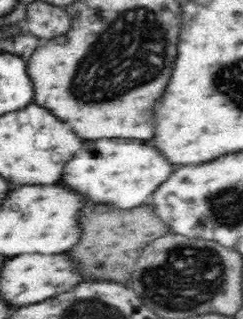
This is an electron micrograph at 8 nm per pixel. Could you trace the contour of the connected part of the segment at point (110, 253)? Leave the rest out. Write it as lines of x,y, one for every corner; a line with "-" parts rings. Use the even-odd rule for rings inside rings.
87,206
83,212
83,228
85,228
83,240
71,250
71,256
85,264
87,278
117,280
117,282
129,280
133,272
133,264
139,258
139,250
143,250
151,240
161,238
171,232
169,226
165,226
165,222
161,222
161,218
157,218
157,214
149,210
149,206
139,206
133,210
109,210
109,206

